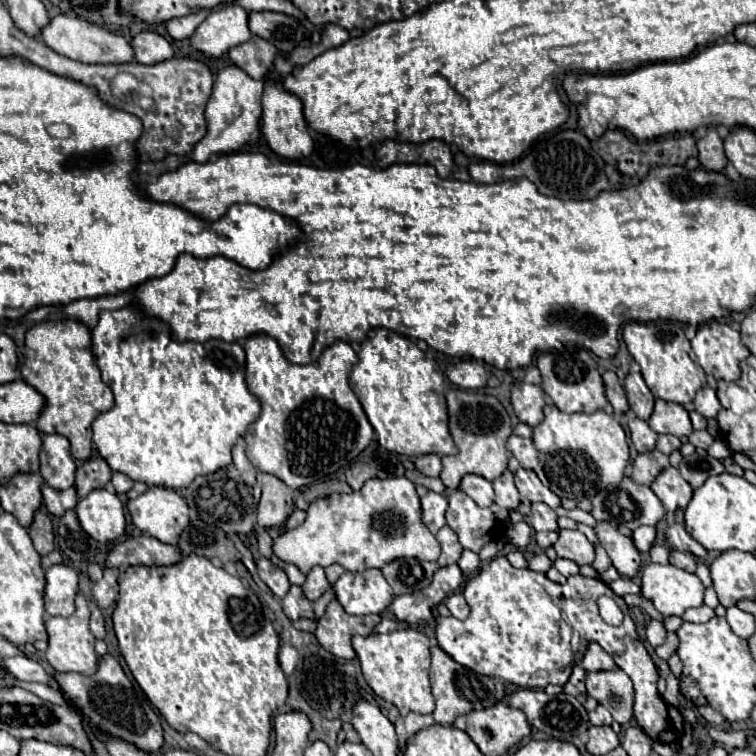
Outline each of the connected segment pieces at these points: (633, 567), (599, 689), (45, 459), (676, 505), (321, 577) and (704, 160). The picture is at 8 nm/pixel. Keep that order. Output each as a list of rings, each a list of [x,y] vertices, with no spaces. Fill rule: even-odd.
[[[601,520],[595,524],[595,534],[599,544],[607,550],[613,566],[619,570],[621,576],[635,576],[639,570],[639,550],[635,548],[633,540],[623,536],[617,530],[617,524],[609,524],[609,520]]]
[[[621,668],[589,672],[585,678],[587,694],[605,706],[619,724],[633,718],[633,684]]]
[[[45,434],[43,448],[39,454],[41,476],[45,484],[55,490],[71,488],[75,482],[75,458],[69,450],[69,440],[61,434]]]
[[[667,468],[665,472],[661,472],[651,488],[669,512],[687,508],[693,496],[693,488],[689,486],[687,480],[683,480],[677,468]]]
[[[315,566],[309,574],[307,574],[307,580],[303,584],[303,592],[309,600],[317,600],[321,598],[321,594],[325,594],[327,590],[331,588],[331,584],[327,582],[325,578],[325,570],[321,566]]]
[[[713,126],[707,130],[707,134],[701,140],[697,140],[697,150],[699,150],[699,162],[703,164],[703,168],[713,172],[721,172],[725,168],[727,158],[723,154],[723,140],[719,138]]]

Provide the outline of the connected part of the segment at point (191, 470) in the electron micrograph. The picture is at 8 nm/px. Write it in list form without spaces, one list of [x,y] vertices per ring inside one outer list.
[[[125,306],[119,310],[101,310],[97,324],[91,330],[91,336],[93,336],[93,354],[97,360],[97,368],[101,372],[101,378],[103,378],[103,382],[109,382],[109,388],[115,394],[115,406],[111,410],[107,410],[105,414],[97,416],[91,426],[93,428],[93,442],[113,472],[127,474],[131,480],[145,482],[147,486],[163,486],[163,488],[179,490],[179,488],[189,486],[195,476],[207,476],[207,474],[213,474],[213,472],[231,464],[231,448],[235,446],[237,438],[245,435],[247,426],[253,420],[257,420],[257,416],[261,412],[261,404],[259,404],[257,396],[251,394],[251,390],[247,388],[247,382],[245,382],[245,352],[239,342],[225,342],[225,340],[177,342],[171,338],[169,324],[165,324],[159,318],[145,316],[139,306]]]

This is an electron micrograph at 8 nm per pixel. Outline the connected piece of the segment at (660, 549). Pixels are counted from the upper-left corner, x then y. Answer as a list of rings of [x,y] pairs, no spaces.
[[[653,546],[651,548],[651,562],[659,562],[659,564],[667,564],[669,562],[669,548],[667,546]]]

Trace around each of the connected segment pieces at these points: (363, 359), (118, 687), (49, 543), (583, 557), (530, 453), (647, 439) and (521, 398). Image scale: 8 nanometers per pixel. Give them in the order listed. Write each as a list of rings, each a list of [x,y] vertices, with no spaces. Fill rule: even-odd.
[[[385,328],[371,330],[361,342],[359,362],[353,366],[349,384],[375,428],[379,444],[389,452],[405,456],[457,454],[449,434],[443,372],[409,338]]]
[[[105,656],[99,662],[99,668],[91,676],[81,676],[81,674],[57,674],[55,680],[59,682],[63,694],[67,700],[83,714],[87,716],[97,728],[123,738],[137,748],[155,754],[163,746],[163,728],[157,718],[157,714],[151,708],[151,702],[143,694],[139,686],[135,686],[127,674],[123,672],[121,664],[113,656]]]
[[[39,510],[39,512],[35,514],[35,520],[33,520],[31,528],[29,528],[29,536],[31,536],[31,540],[33,540],[35,550],[37,550],[41,556],[49,554],[49,552],[55,548],[53,522],[51,522],[51,518],[49,518],[43,510]]]
[[[561,530],[557,542],[553,544],[559,558],[573,560],[575,564],[591,564],[593,562],[593,544],[579,530]]]
[[[511,436],[507,442],[509,452],[519,460],[521,468],[535,468],[539,464],[537,460],[537,448],[533,444],[531,438],[519,438],[519,436]]]
[[[639,418],[629,420],[629,432],[637,452],[651,452],[655,448],[657,432],[653,432],[645,420],[639,420]]]
[[[519,382],[511,388],[511,404],[519,422],[535,428],[543,420],[545,392],[537,384]]]

